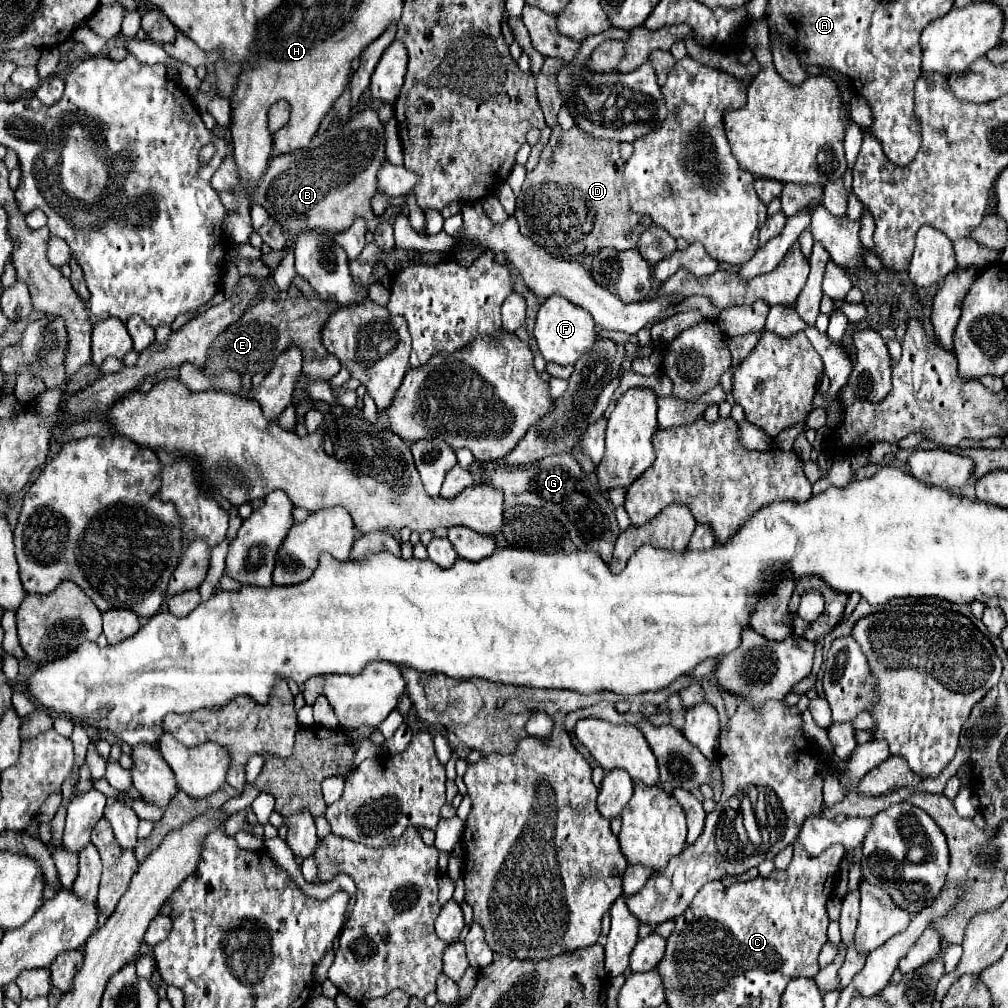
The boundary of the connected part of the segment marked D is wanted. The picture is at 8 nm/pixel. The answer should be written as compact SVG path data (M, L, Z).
M576 125L568 131L554 127L548 149L544 147L536 169L526 175L518 197L516 219L520 233L534 243L542 241L540 247L552 255L572 261L580 261L580 255L594 255L602 247L634 249L652 219L630 209L622 173L624 161L620 159L618 141L590 137Z

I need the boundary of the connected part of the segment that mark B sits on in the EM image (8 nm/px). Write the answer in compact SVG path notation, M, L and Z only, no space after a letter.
M364 109L352 119L340 125L332 125L324 133L314 135L312 143L304 149L274 157L268 165L268 181L258 181L250 195L252 205L262 205L270 217L282 225L290 235L300 235L300 231L346 231L356 217L372 217L370 199L376 193L376 173L386 161L386 135L384 125L374 109Z

